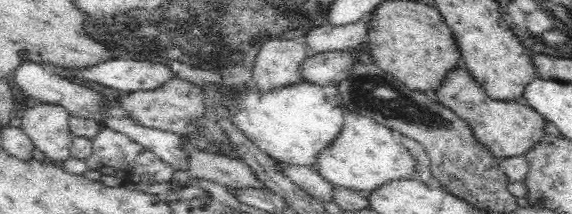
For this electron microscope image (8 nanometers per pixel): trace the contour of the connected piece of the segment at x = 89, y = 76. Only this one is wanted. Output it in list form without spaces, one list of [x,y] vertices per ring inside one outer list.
[[[112,58],[100,61],[90,67],[70,69],[71,81],[78,83],[100,83],[118,91],[148,91],[166,83],[174,74],[164,65],[146,61],[132,61],[126,58]]]

